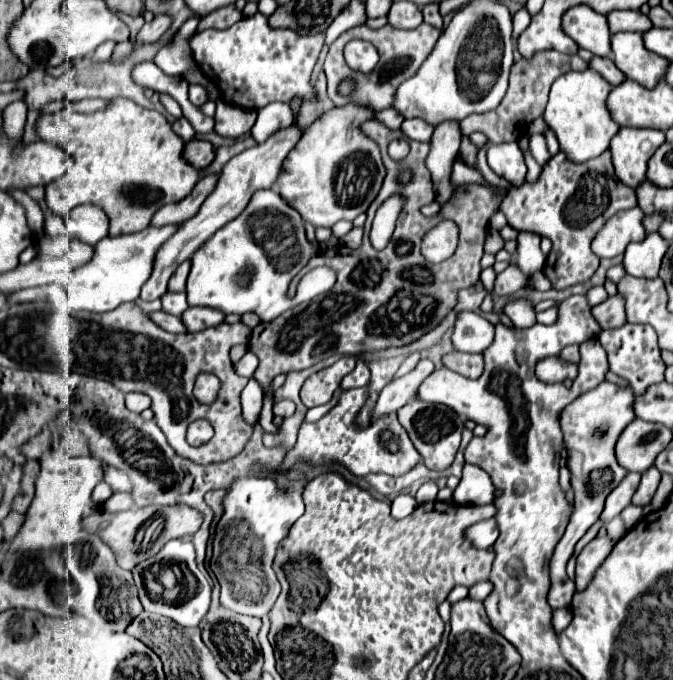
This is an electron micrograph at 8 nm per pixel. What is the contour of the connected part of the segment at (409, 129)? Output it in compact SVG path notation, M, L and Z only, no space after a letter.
M404 120L401 130L406 134L407 138L420 140L420 142L430 142L432 132L434 132L434 128L424 120Z

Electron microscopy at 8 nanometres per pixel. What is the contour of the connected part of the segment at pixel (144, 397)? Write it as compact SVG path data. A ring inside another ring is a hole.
M130 392L126 394L126 406L134 412L142 412L144 408L150 408L150 396L142 392Z

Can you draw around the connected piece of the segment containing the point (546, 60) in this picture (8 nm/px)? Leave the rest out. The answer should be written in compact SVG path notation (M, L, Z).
M540 50L536 52L536 56L524 60L516 60L510 68L510 78L508 78L508 92L504 96L504 100L500 102L498 108L494 108L492 112L484 112L484 114L476 114L476 116L468 116L460 122L462 134L470 136L472 132L480 130L482 134L486 134L488 142L492 144L502 144L502 142L514 142L520 140L524 136L524 132L528 132L528 124L544 114L546 102L548 102L548 90L552 86L552 82L566 74L568 70L584 70L588 68L588 64L578 56L578 54L562 54L556 50Z

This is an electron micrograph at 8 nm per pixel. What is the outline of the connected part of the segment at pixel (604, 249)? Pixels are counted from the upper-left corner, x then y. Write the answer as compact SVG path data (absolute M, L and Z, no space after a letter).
M640 208L618 212L604 224L604 228L600 228L596 238L592 240L592 250L600 258L614 258L618 254L624 254L630 242L640 242L646 238L642 218L644 212L640 212Z

